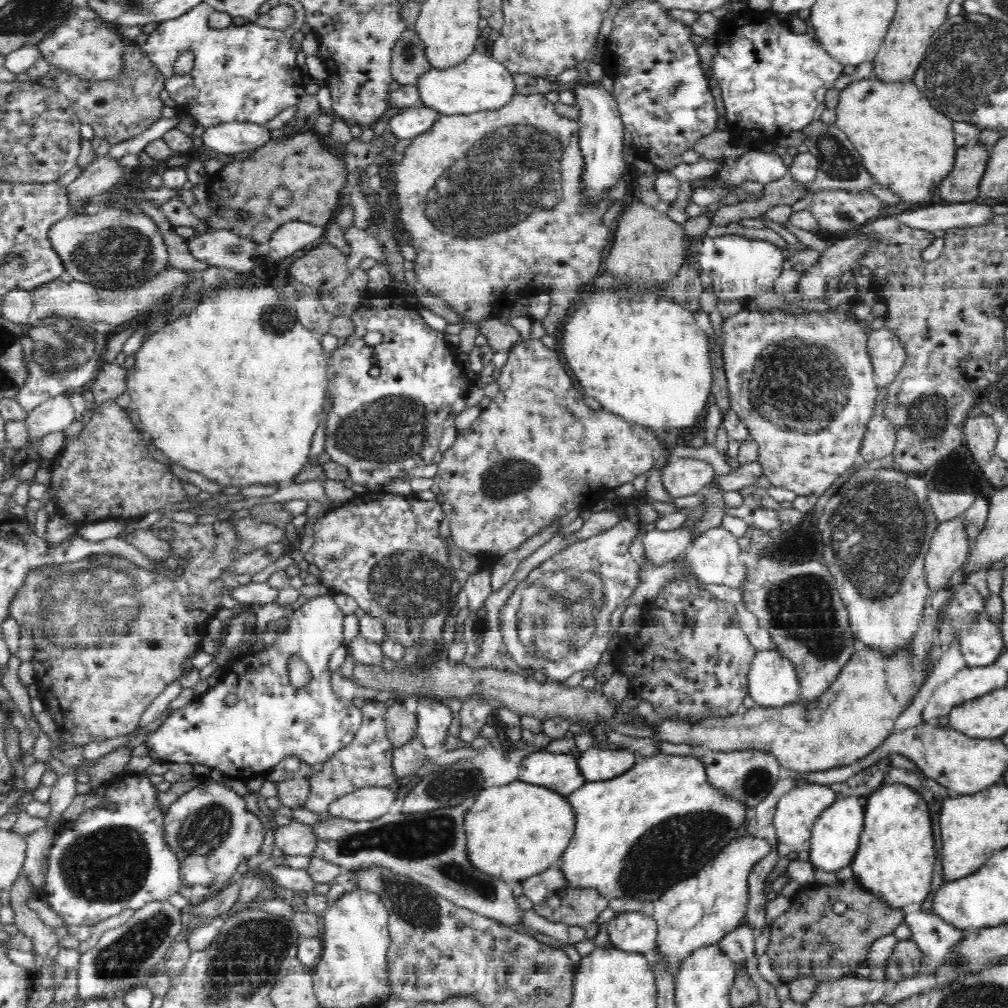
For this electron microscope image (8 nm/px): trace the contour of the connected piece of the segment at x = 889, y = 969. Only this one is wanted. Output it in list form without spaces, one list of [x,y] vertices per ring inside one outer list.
[[[910,938],[898,941],[885,966],[885,980],[894,984],[904,978],[914,978],[923,964],[923,953]]]

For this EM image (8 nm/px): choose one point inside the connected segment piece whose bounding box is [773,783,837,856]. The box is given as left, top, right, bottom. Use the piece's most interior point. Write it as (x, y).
(796, 812)

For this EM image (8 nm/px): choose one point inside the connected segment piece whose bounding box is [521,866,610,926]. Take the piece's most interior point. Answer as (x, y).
(552, 897)

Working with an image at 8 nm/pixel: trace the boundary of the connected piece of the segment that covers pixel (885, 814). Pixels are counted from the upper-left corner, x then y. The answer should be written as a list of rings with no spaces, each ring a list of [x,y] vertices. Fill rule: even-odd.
[[[894,782],[867,797],[865,827],[851,868],[862,887],[876,893],[892,908],[914,909],[930,894],[934,876],[934,838],[929,805],[916,789]]]

